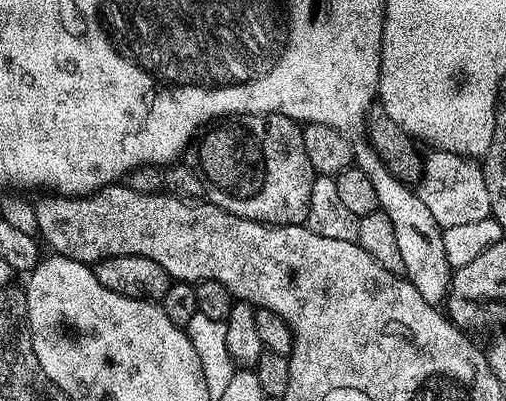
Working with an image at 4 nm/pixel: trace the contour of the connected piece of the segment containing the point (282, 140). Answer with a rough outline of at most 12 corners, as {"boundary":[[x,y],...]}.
{"boundary":[[284,114],[224,116],[194,139],[202,197],[301,226],[317,175]]}

